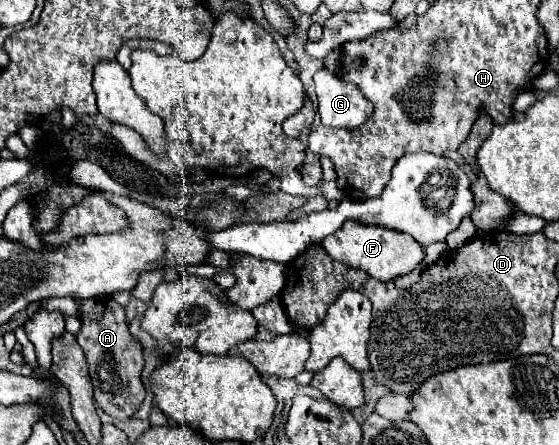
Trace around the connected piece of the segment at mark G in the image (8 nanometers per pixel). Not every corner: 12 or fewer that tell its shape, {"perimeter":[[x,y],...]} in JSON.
{"perimeter":[[313,80],[321,124],[359,128],[373,112],[357,84]]}

